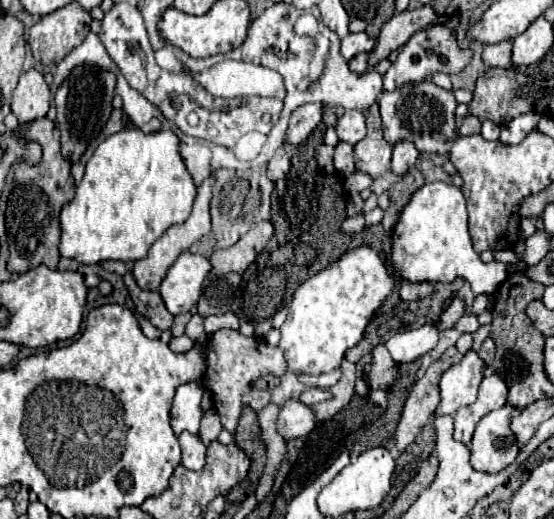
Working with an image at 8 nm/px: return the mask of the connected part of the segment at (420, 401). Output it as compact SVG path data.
M454 346L448 348L426 370L426 374L412 386L412 390L408 394L408 400L404 404L404 410L402 410L402 418L400 418L398 428L396 428L396 448L400 452L404 452L404 448L414 442L414 438L418 436L418 432L422 430L422 426L430 420L430 416L438 408L438 404L440 404L440 394L438 394L440 376L450 366L454 366L456 362L460 362L462 358L464 356Z

